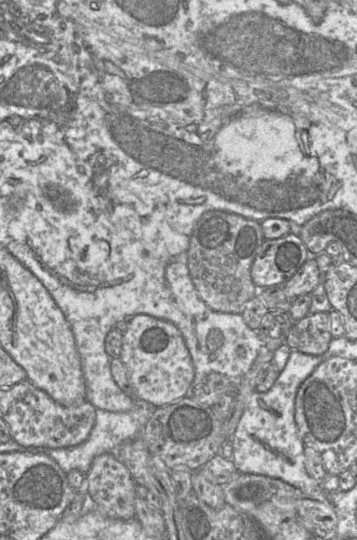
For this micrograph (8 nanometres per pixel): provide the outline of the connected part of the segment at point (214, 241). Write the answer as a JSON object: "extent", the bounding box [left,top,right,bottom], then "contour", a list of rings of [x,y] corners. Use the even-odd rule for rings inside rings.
{"extent":[188,210,264,314],"contour":[[[217,210],[208,211],[200,217],[190,238],[188,270],[198,296],[210,309],[216,312],[242,314],[248,301],[258,293],[258,288],[251,278],[251,266],[264,240],[258,221]]]}

